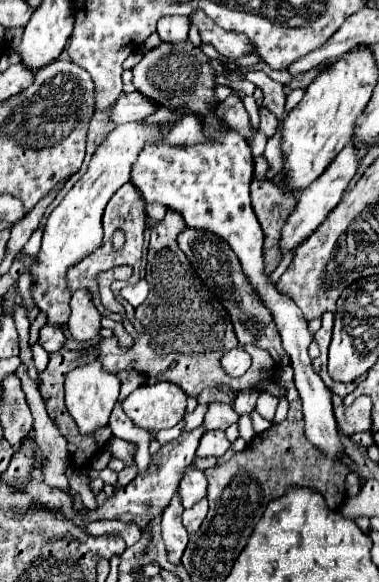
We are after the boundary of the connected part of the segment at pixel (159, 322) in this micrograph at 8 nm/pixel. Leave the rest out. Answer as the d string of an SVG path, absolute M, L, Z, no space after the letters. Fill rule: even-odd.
M167 211L165 219L151 227L151 243L149 243L149 263L147 263L147 283L151 287L149 297L143 305L139 305L135 311L139 311L139 321L143 323L143 331L139 333L133 323L125 323L125 331L133 337L133 345L129 349L121 349L119 339L103 339L93 351L93 359L99 359L103 363L103 369L109 373L131 369L133 367L145 373L147 377L159 377L163 381L171 381L179 385L187 395L197 397L201 389L205 387L217 387L219 383L231 385L237 391L259 387L261 381L275 383L281 391L281 397L285 397L285 387L277 379L277 363L273 357L259 347L245 347L245 351L251 355L253 363L251 369L241 377L231 377L221 367L221 357L235 349L237 337L233 333L233 325L227 317L221 317L219 311L209 305L209 293L201 285L201 281L195 277L187 257L177 247L177 235L185 229L185 223L177 211Z

